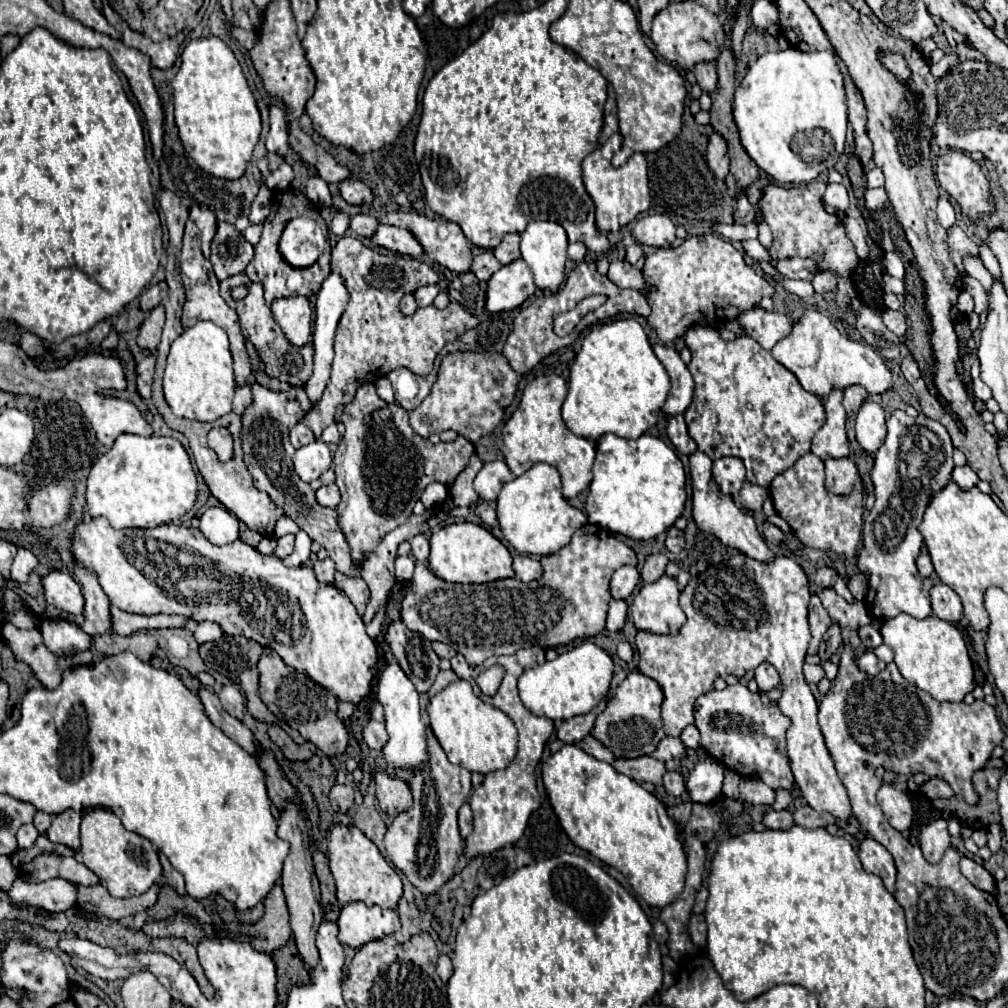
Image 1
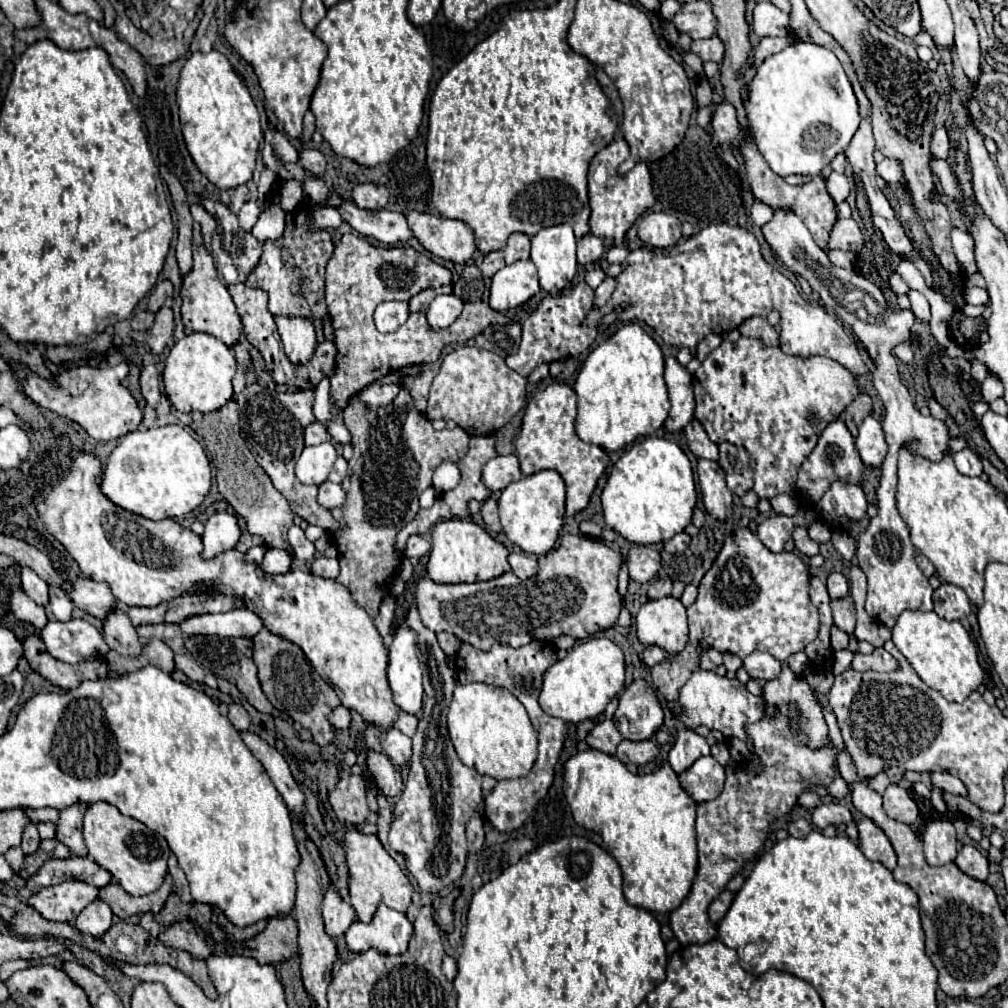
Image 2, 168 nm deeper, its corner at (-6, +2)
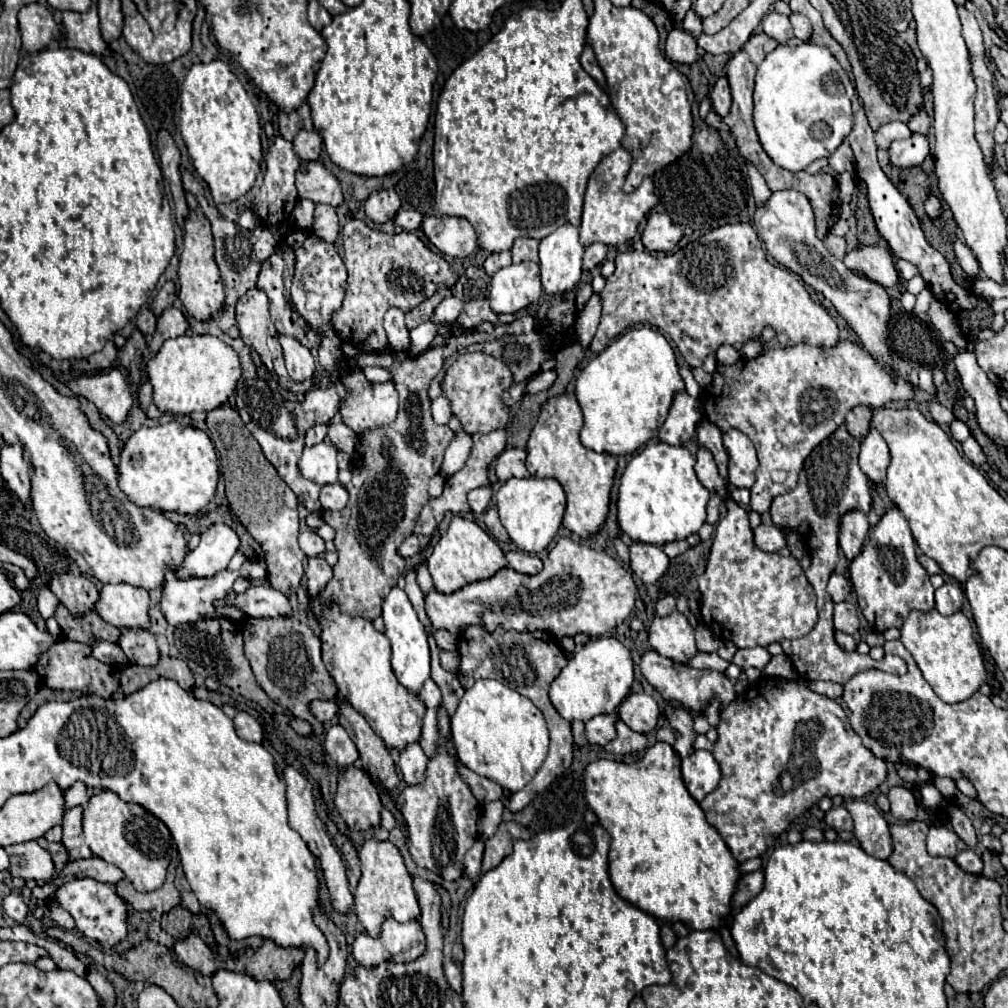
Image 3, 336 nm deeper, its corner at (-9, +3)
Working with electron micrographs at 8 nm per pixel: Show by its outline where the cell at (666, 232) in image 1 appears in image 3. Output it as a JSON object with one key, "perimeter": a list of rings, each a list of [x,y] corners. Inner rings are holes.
{"perimeter":[[[653,213],[643,231],[643,245],[647,251],[671,251],[683,237],[683,225],[671,221],[667,213]]]}

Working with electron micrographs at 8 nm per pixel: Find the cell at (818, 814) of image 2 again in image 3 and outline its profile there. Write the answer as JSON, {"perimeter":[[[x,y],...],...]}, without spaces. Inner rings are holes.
{"perimeter":[[[833,807],[827,811],[825,815],[825,821],[831,829],[835,829],[837,833],[839,831],[853,831],[853,825],[851,825],[851,815],[845,807]]]}

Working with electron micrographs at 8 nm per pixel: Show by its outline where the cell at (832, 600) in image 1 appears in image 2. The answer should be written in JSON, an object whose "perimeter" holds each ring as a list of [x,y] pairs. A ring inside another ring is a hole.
{"perimeter":[[[844,598],[832,600],[832,614],[834,614],[834,624],[844,630],[846,634],[854,634],[856,626],[856,608]]]}

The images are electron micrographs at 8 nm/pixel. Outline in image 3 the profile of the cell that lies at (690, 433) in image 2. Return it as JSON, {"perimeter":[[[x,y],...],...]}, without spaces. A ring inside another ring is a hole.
{"perimeter":[[[701,421],[699,427],[697,427],[697,437],[699,437],[699,445],[709,449],[717,461],[717,467],[719,467],[719,473],[725,481],[727,479],[727,451],[723,447],[723,439],[721,439],[721,431],[717,429],[717,425],[713,425],[711,421]]]}

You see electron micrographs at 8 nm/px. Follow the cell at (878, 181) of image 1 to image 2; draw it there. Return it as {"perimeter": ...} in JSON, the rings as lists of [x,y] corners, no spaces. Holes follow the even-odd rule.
{"perimeter":[[[884,158],[884,160],[876,166],[876,174],[882,176],[888,184],[896,184],[896,182],[902,182],[902,180],[904,180],[900,164],[894,162],[894,160],[888,160],[888,158]]]}

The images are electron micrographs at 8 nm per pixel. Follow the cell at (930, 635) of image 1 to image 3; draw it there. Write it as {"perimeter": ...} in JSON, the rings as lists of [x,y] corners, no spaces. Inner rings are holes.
{"perimeter":[[[937,609],[911,611],[901,627],[901,643],[913,655],[925,681],[945,703],[961,703],[985,683],[987,671],[983,657],[973,637],[973,627],[961,611],[949,617],[941,615]]]}

